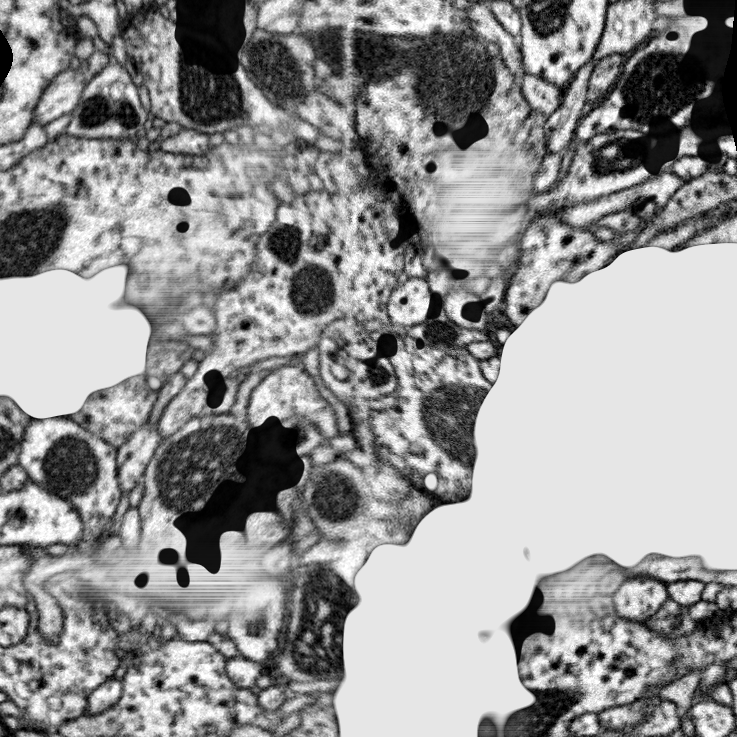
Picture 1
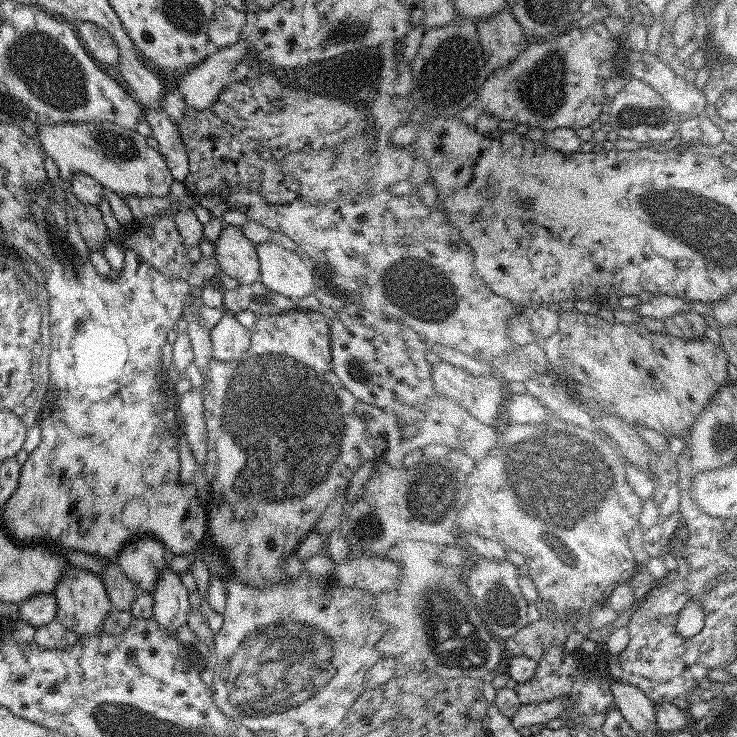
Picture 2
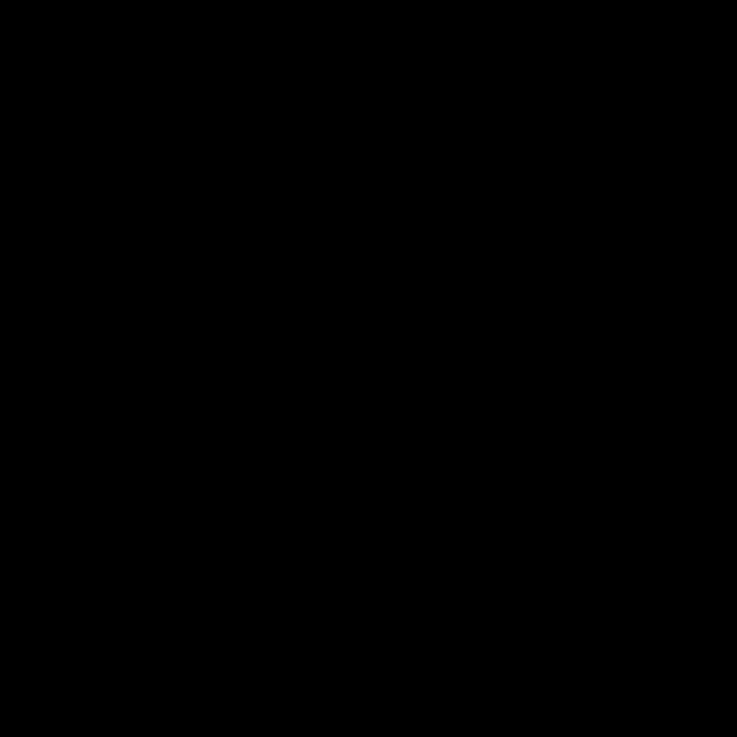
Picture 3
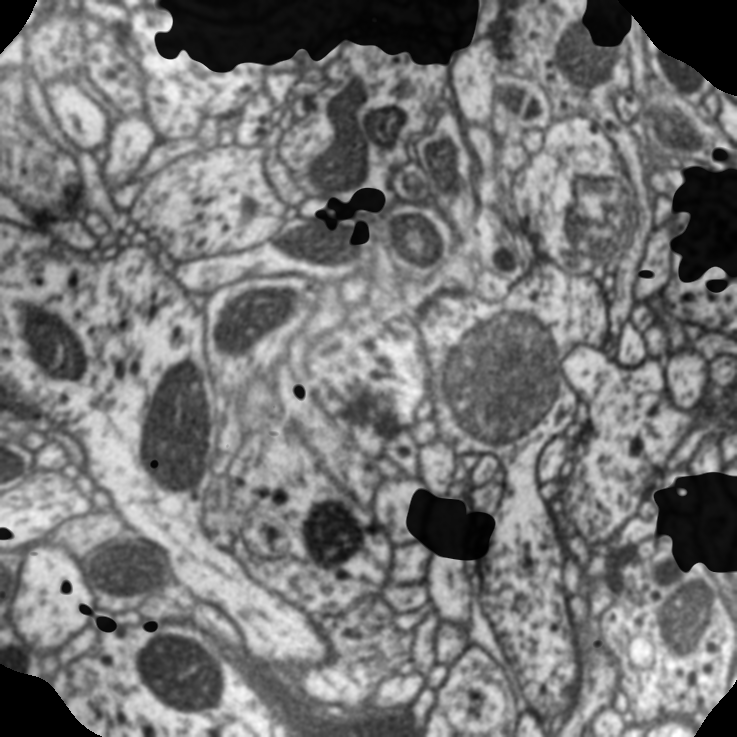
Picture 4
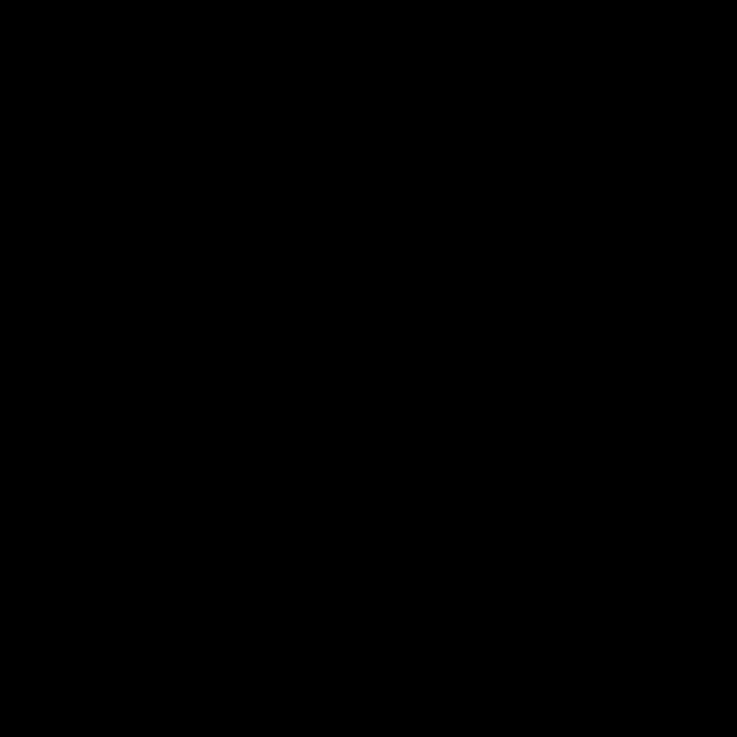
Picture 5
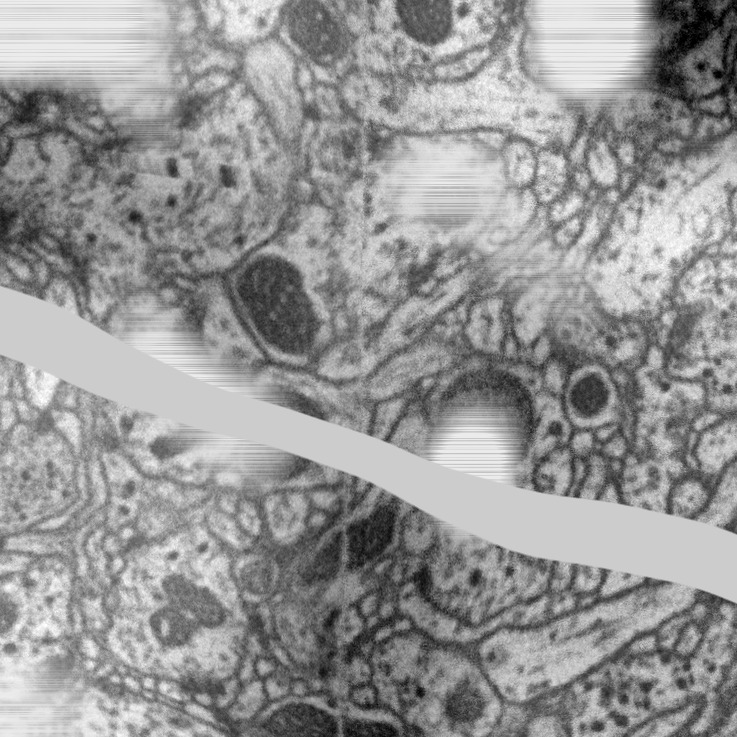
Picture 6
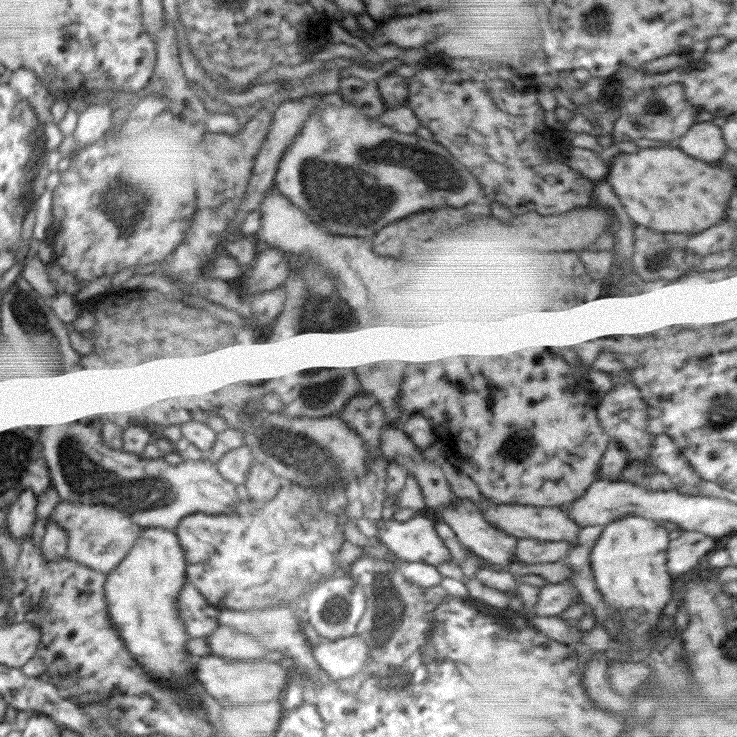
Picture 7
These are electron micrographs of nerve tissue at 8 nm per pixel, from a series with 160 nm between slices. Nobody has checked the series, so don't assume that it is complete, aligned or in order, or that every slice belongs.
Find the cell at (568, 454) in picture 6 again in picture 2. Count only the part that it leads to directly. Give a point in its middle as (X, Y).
(108, 340)

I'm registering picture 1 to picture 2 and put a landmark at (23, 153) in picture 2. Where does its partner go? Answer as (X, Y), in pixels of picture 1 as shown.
(699, 166)

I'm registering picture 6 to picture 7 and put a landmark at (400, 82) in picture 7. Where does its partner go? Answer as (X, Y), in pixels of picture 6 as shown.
(112, 290)

